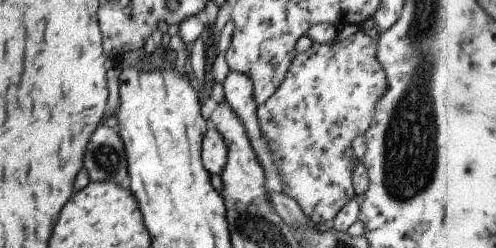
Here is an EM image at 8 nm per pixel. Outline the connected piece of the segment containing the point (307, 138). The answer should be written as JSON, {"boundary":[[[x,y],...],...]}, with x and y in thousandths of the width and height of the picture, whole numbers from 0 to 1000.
{"boundary":[[[722,121],[671,177],[627,173],[621,202],[595,214],[554,371],[526,427],[516,427],[514,468],[560,685],[569,774],[601,823],[615,879],[633,907],[671,887],[683,847],[714,798],[708,577],[744,516],[754,419],[774,375],[776,343],[776,294],[758,238],[758,169]]]}

